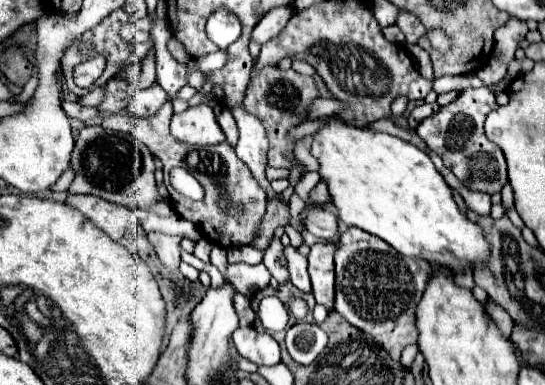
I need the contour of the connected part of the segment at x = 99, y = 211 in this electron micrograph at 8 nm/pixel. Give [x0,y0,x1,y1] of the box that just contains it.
[66,195,130,241]

